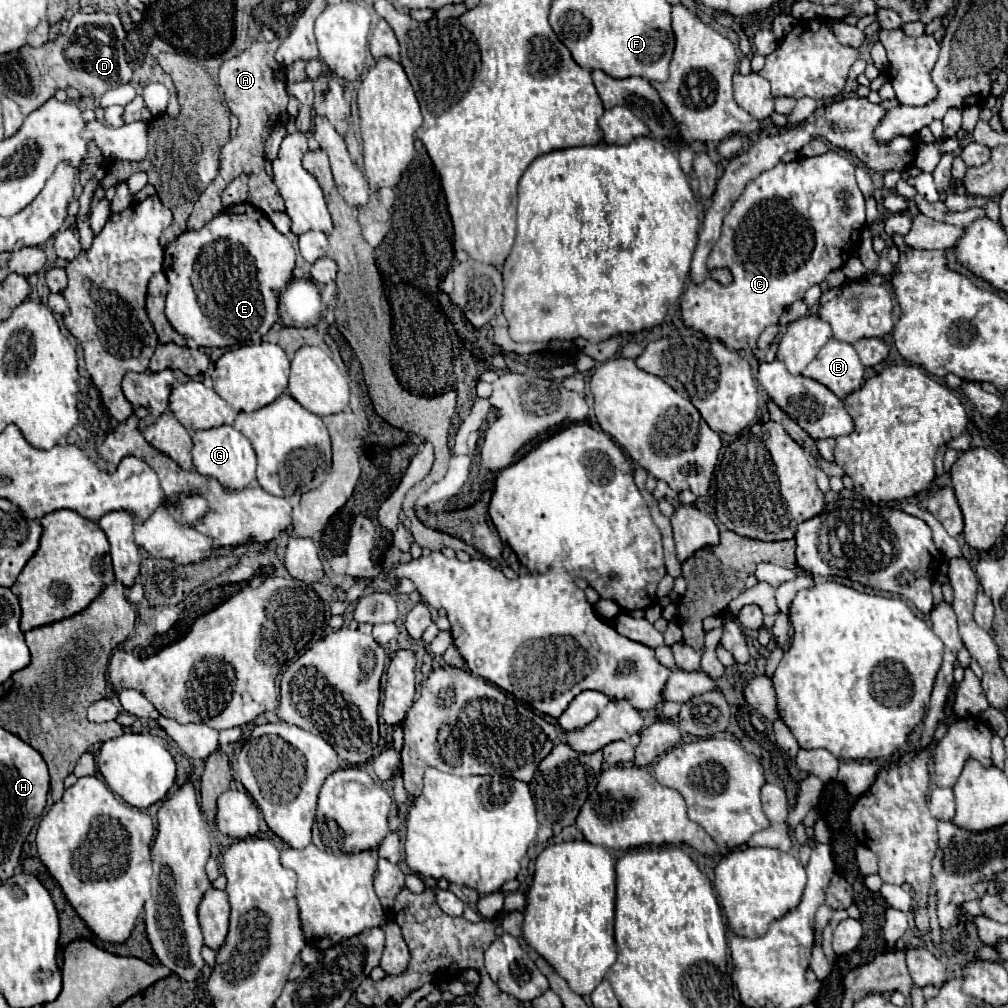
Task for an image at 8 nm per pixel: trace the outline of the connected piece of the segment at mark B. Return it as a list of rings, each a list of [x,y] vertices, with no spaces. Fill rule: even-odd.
[[[833,338],[803,370],[803,376],[821,382],[839,398],[845,398],[847,394],[859,390],[865,382],[863,364],[855,348],[847,342],[839,342]]]

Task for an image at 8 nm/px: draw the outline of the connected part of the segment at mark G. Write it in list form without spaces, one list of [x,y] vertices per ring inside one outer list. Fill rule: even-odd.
[[[219,426],[211,430],[193,432],[193,466],[199,474],[219,480],[219,484],[229,492],[239,492],[255,484],[257,458],[251,442],[237,432],[233,426]]]

